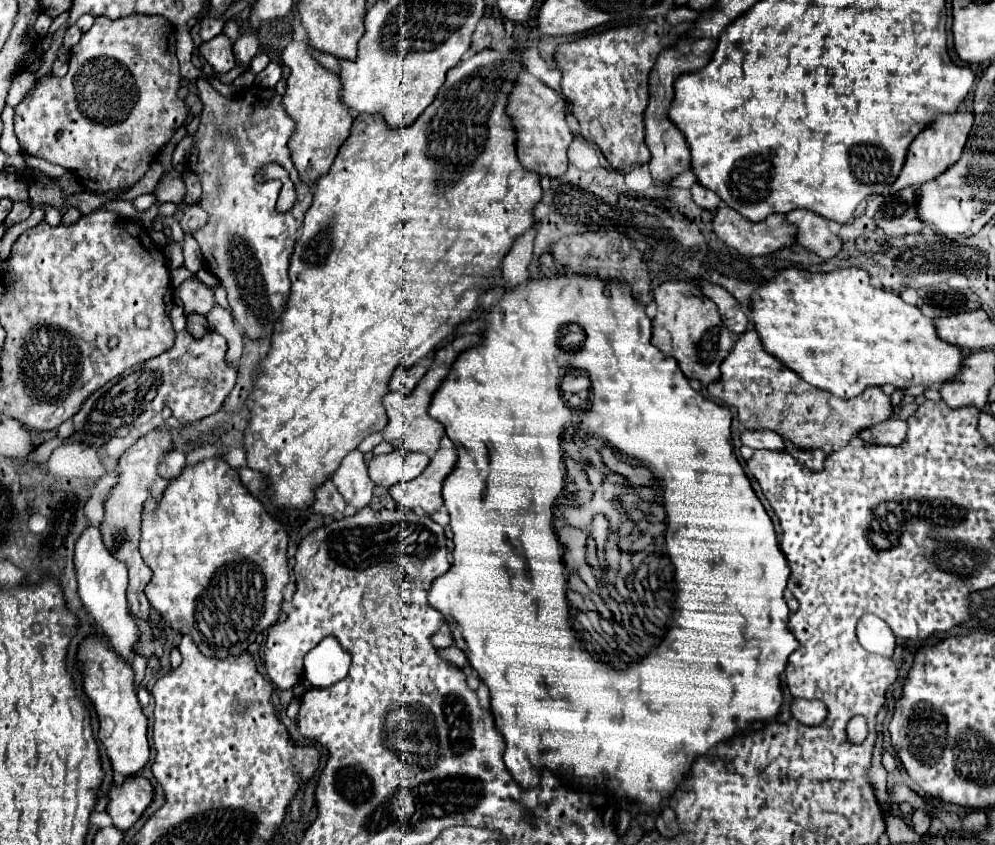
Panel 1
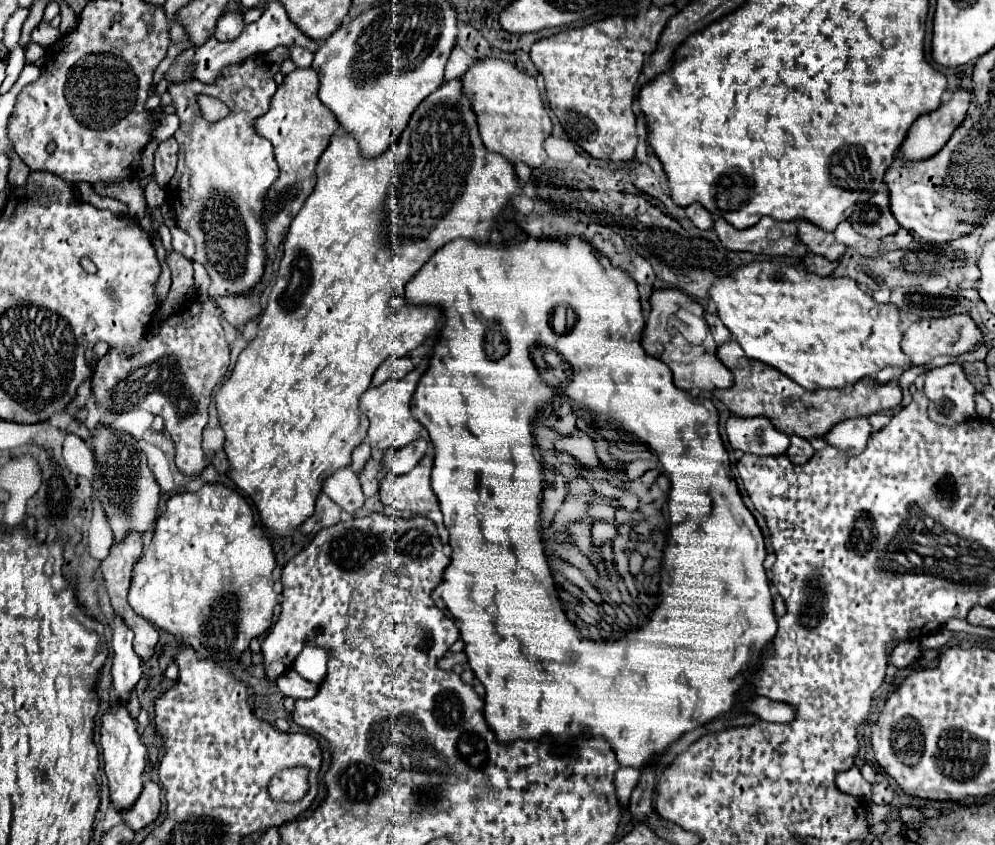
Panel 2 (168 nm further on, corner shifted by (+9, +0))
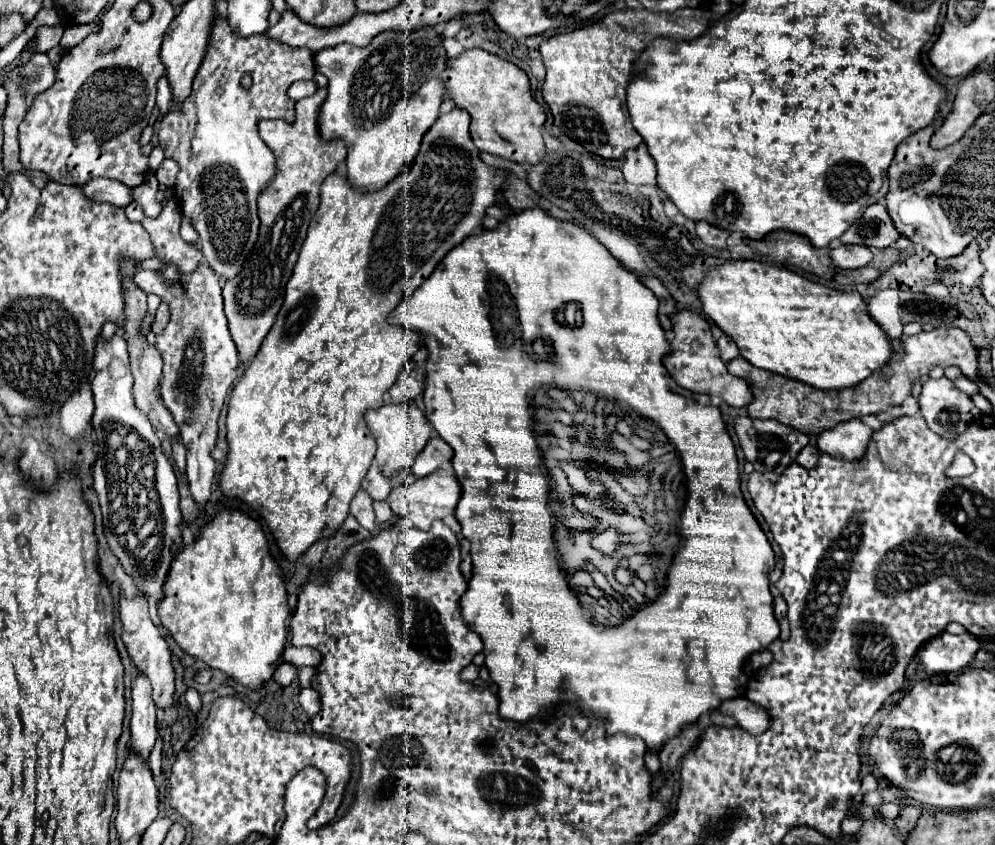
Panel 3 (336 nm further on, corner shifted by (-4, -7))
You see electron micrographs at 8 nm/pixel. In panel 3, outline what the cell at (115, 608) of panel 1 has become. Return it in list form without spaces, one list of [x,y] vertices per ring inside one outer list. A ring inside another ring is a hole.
[[[143,672],[135,676],[133,682],[133,714],[131,714],[131,748],[145,760],[157,738],[155,722],[155,702],[151,698],[151,684]]]

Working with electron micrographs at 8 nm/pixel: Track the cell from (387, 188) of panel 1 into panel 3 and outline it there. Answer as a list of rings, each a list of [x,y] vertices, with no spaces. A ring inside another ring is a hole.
[[[453,108],[449,114],[441,114],[437,118],[437,122],[423,136],[421,150],[415,156],[413,164],[407,170],[403,170],[397,178],[393,178],[387,186],[383,186],[383,190],[359,192],[357,188],[351,186],[347,176],[341,176],[339,172],[333,172],[331,176],[327,176],[327,180],[321,186],[319,210],[311,218],[307,238],[305,238],[301,252],[299,252],[299,260],[297,260],[293,276],[289,278],[287,288],[285,288],[285,302],[279,310],[279,316],[277,316],[271,332],[267,334],[267,340],[263,340],[251,366],[245,370],[243,378],[237,382],[237,386],[233,388],[233,392],[229,396],[229,404],[227,404],[229,406],[229,414],[227,414],[229,456],[227,456],[225,468],[221,472],[221,490],[229,498],[239,498],[239,500],[247,502],[253,510],[257,510],[263,516],[263,520],[267,522],[269,530],[273,532],[273,536],[277,540],[277,546],[281,548],[281,552],[289,560],[295,560],[297,556],[301,556],[315,540],[325,538],[325,536],[333,536],[335,530],[347,518],[349,504],[351,504],[355,492],[359,492],[361,482],[363,482],[363,478],[365,478],[365,474],[373,462],[375,450],[377,450],[375,438],[371,436],[371,432],[367,432],[367,424],[365,424],[363,416],[369,408],[379,408],[385,404],[385,400],[383,400],[385,392],[395,382],[395,378],[399,376],[405,362],[413,358],[413,354],[417,352],[417,348],[423,342],[421,332],[413,332],[413,330],[407,330],[403,326],[389,324],[387,316],[397,308],[399,300],[403,300],[403,294],[407,297],[411,296],[416,288],[429,278],[429,274],[435,270],[435,266],[445,258],[445,254],[449,250],[453,250],[455,246],[461,244],[461,240],[465,240],[473,234],[485,232],[485,226],[483,226],[485,212],[489,206],[493,206],[497,202],[499,184],[503,184],[503,176],[507,176],[507,172],[511,172],[507,168],[489,166],[481,160],[481,156],[479,156],[481,150],[475,148],[475,144],[471,140],[469,124],[471,124],[471,116],[469,116],[469,112],[463,112],[463,108]]]

